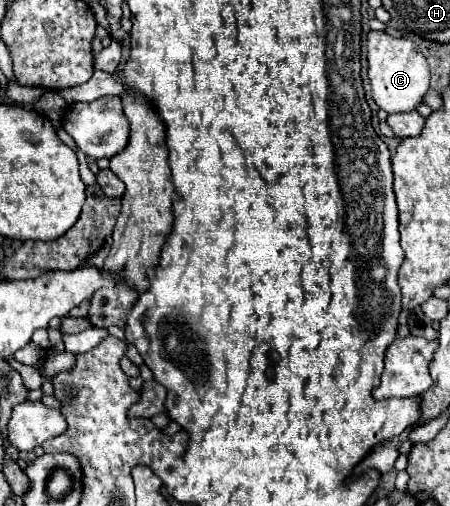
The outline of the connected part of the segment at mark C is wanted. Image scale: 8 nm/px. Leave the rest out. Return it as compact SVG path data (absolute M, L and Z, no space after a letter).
M385 31L367 33L367 59L369 59L369 79L375 103L387 113L407 113L415 111L425 93L429 91L429 65L419 47L407 37L391 37Z

